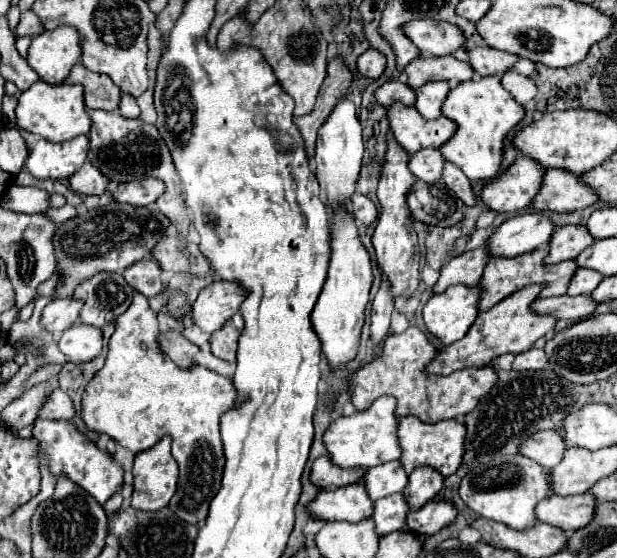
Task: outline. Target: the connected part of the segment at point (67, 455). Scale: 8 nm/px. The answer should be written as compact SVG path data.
M37 419L33 437L39 441L39 459L49 455L49 469L55 477L65 473L73 483L83 487L89 495L97 499L99 505L105 505L115 493L121 491L123 485L123 467L115 461L109 451L103 451L93 443L87 435L83 435L71 421L47 421Z

